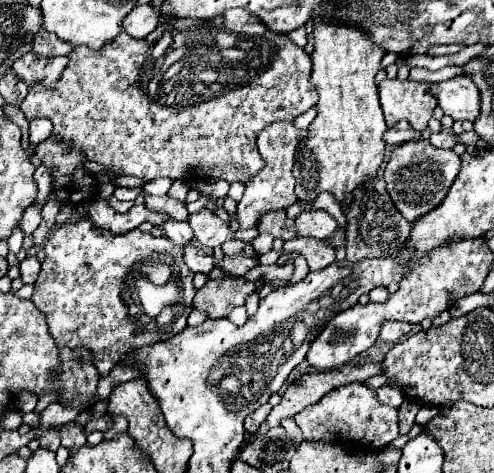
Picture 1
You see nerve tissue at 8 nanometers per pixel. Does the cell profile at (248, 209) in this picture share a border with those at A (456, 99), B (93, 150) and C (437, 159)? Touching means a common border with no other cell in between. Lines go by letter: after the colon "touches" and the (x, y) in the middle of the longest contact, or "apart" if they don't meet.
A: apart
B: touches (258, 147)
C: apart

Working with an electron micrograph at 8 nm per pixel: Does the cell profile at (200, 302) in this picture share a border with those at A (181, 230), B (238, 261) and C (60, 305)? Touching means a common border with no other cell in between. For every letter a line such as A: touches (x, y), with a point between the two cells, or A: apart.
A: apart
B: touches (233, 277)
C: touches (192, 299)

